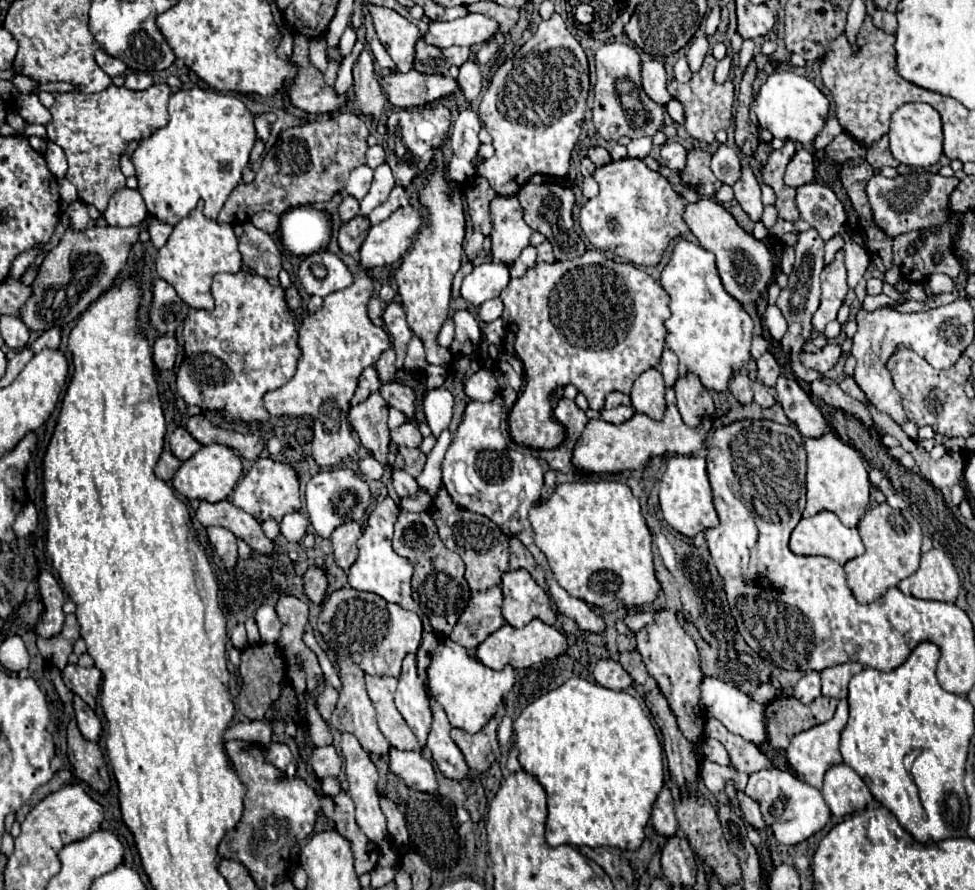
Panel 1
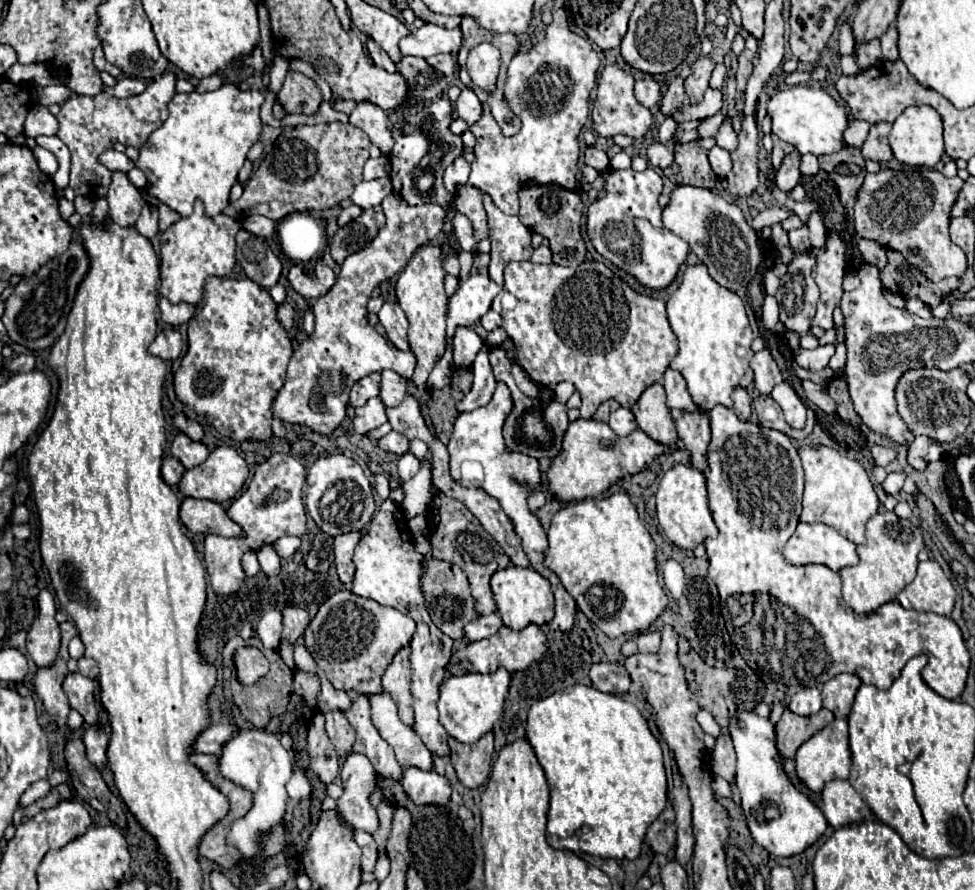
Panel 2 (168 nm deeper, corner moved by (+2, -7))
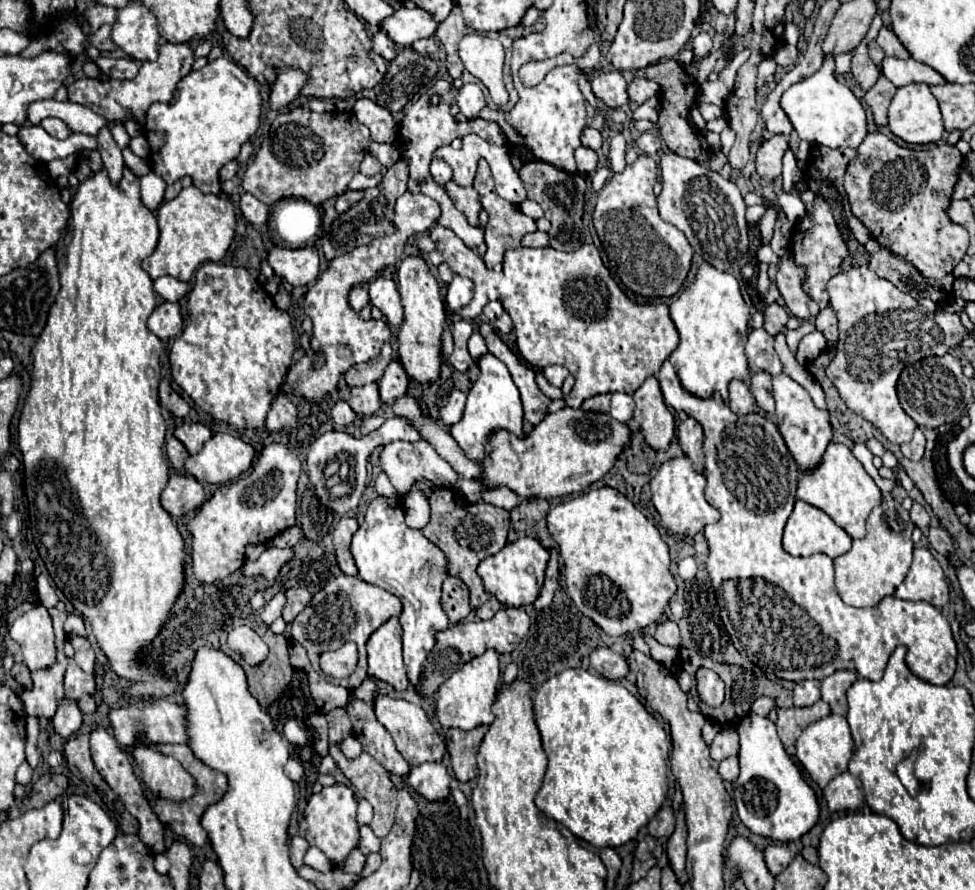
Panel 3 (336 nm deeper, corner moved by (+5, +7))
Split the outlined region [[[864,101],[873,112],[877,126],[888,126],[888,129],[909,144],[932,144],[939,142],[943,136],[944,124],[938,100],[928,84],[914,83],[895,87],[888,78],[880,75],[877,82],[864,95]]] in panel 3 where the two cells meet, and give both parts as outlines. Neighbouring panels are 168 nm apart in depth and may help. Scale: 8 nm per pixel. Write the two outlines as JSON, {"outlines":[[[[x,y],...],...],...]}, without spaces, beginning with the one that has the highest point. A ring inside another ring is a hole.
{"outlines":[[[[880,75],[876,84],[865,93],[865,104],[873,112],[873,120],[877,126],[888,126],[888,108],[896,91],[897,87],[888,78]]],[[[914,83],[897,87],[888,108],[888,129],[909,144],[927,145],[941,140],[944,132],[942,114],[928,84]]]]}

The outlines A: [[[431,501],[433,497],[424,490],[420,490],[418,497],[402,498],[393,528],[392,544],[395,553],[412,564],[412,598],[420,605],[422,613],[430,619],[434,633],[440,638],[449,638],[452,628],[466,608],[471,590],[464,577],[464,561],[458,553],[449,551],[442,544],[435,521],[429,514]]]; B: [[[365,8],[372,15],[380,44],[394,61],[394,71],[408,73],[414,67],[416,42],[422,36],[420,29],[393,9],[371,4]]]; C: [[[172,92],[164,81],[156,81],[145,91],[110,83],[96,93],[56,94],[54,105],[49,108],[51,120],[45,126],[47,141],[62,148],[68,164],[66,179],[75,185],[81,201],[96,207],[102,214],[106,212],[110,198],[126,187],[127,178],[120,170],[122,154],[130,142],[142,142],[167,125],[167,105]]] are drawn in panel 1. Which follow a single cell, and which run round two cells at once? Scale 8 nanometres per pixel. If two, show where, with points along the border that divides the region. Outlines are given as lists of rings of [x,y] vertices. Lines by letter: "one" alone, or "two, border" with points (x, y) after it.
A: two, border (399, 508), (403, 507), (413, 511), (428, 512)
B: one
C: one

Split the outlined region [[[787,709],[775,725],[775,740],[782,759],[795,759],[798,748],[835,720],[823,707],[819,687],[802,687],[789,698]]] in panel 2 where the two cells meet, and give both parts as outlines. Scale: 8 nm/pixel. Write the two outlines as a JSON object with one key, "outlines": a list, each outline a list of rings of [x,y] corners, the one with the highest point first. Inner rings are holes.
{"outlines":[[[[802,687],[799,692],[789,698],[787,709],[797,716],[812,716],[823,707],[821,689],[819,687]]],[[[824,707],[812,716],[797,716],[790,709],[783,713],[775,725],[775,740],[782,759],[795,759],[798,748],[804,742],[835,720],[833,712]]]]}

